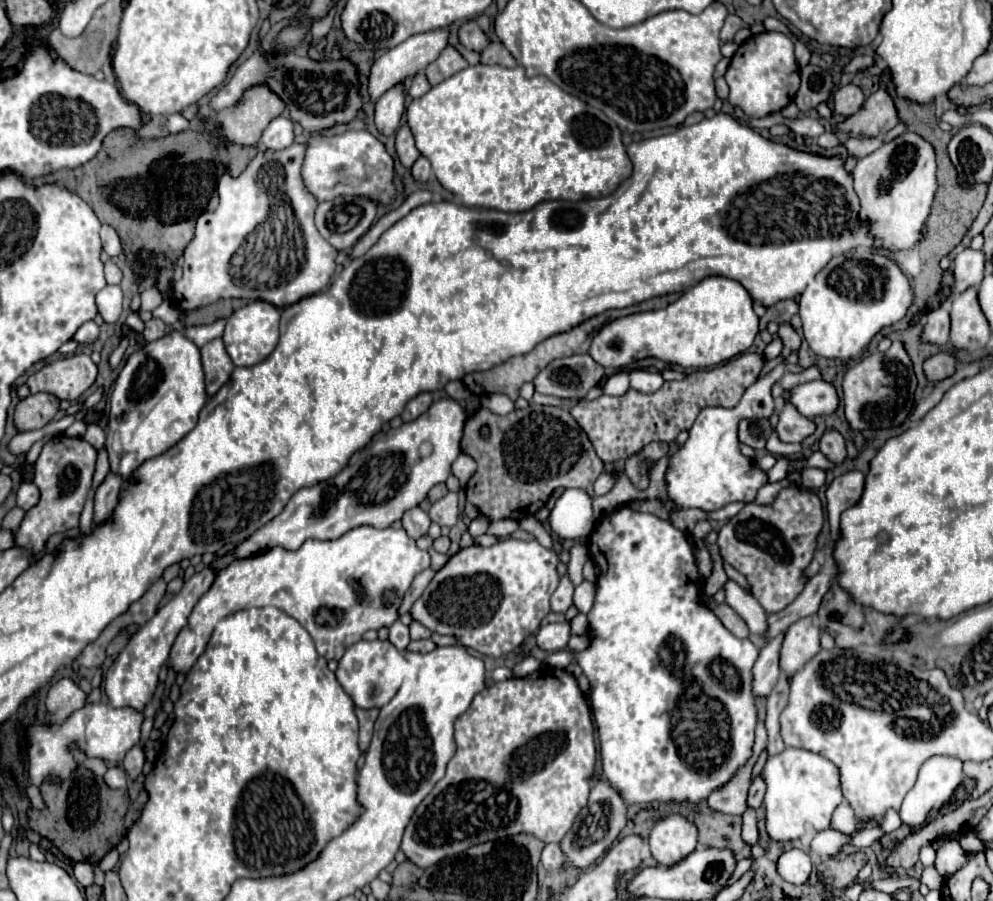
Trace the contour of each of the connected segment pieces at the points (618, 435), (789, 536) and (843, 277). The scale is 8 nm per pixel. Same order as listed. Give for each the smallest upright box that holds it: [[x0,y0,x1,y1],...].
[[570,352,764,462],[718,484,824,614],[798,248,912,360]]

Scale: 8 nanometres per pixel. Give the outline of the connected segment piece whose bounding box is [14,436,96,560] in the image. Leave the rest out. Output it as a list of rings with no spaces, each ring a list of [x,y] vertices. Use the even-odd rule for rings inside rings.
[[[56,436],[48,440],[34,464],[34,484],[40,488],[40,502],[26,512],[22,524],[14,532],[14,546],[28,548],[30,560],[34,560],[40,552],[44,552],[46,540],[54,532],[68,532],[78,526],[80,512],[86,502],[88,488],[92,484],[96,458],[88,458],[88,442],[82,438]]]

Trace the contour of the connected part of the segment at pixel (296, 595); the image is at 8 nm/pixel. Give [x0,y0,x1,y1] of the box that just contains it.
[168,526,430,674]

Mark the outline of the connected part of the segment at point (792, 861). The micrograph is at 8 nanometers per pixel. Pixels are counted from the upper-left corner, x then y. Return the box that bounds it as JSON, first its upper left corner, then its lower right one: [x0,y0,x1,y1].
[778,850,812,884]

